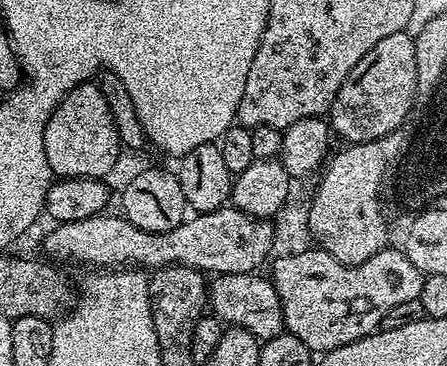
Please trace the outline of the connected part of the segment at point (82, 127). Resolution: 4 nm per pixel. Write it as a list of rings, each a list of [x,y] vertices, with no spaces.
[[[87,83],[77,85],[64,97],[52,113],[48,127],[44,129],[44,155],[48,155],[50,172],[55,178],[63,177],[96,177],[109,178],[109,173],[118,165],[118,152],[123,152],[124,146],[118,140],[116,123],[112,119],[112,111],[108,111],[108,99],[98,90],[97,84]]]

